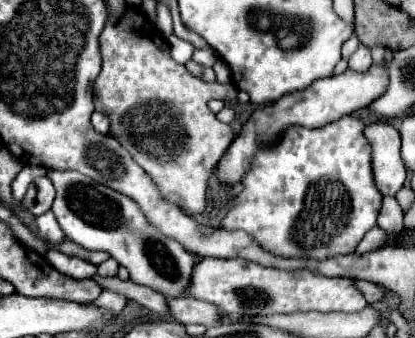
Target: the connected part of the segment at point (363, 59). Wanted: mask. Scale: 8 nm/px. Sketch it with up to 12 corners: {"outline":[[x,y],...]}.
{"outline":[[365,46],[349,58],[349,70],[367,72],[371,52]]}

